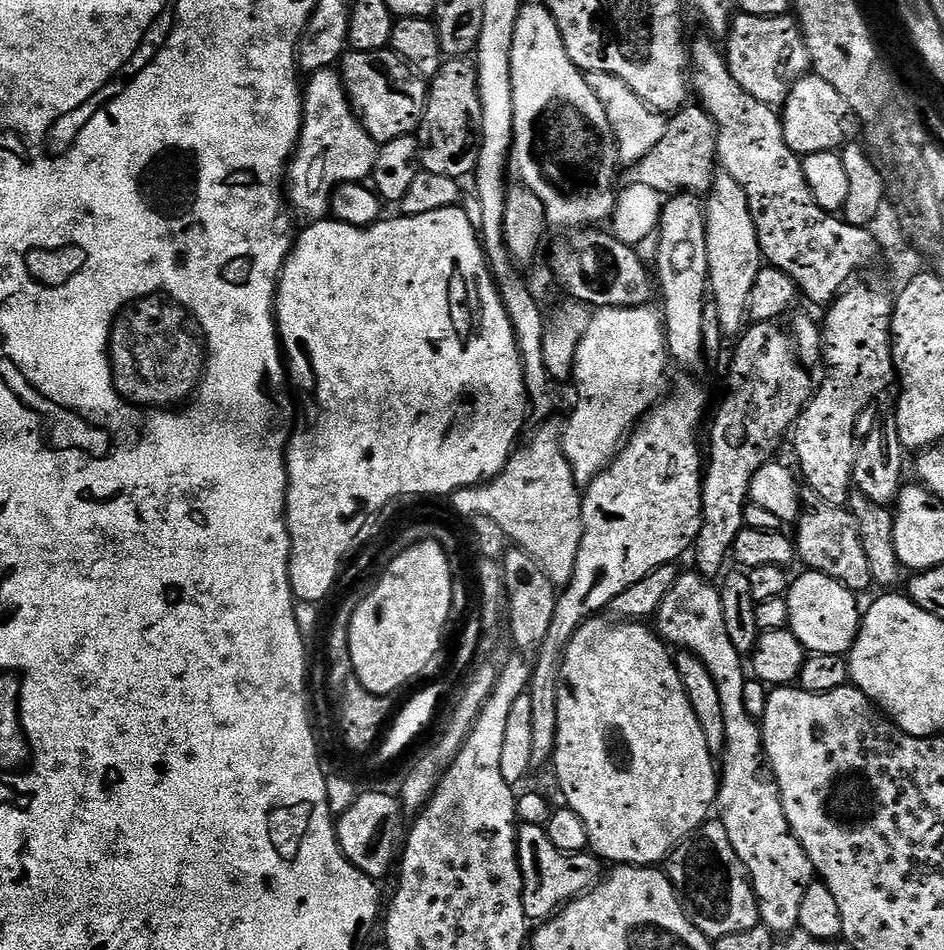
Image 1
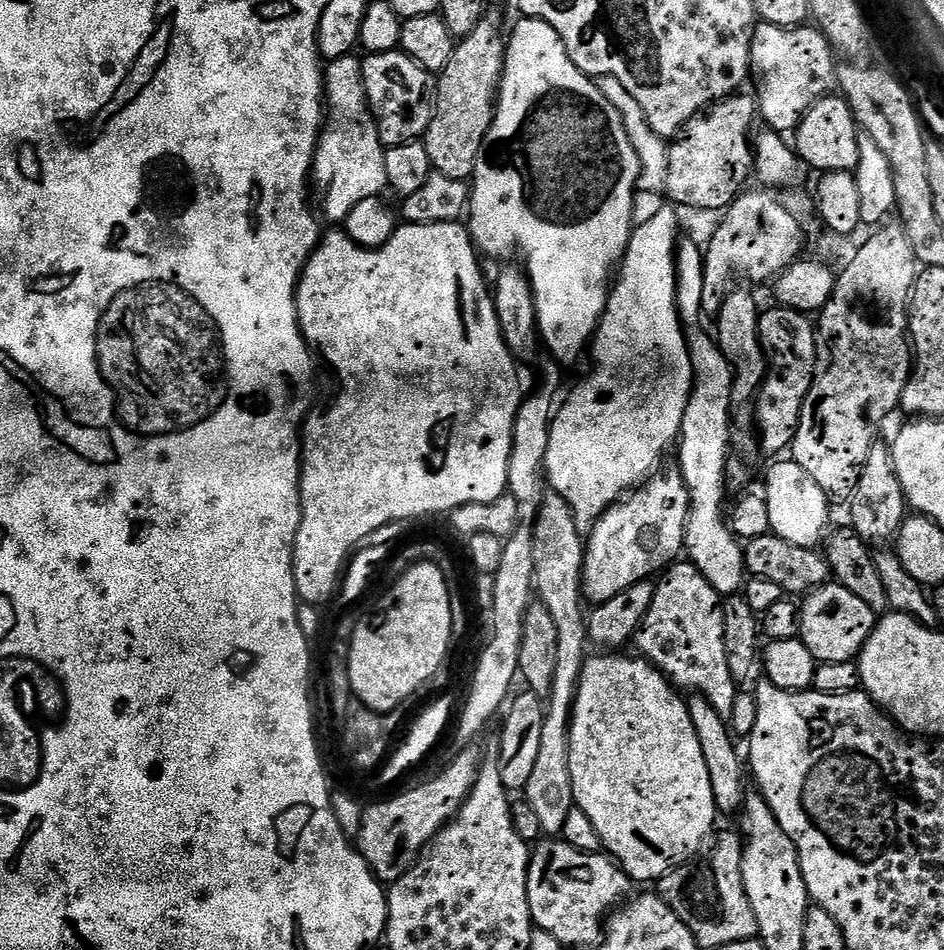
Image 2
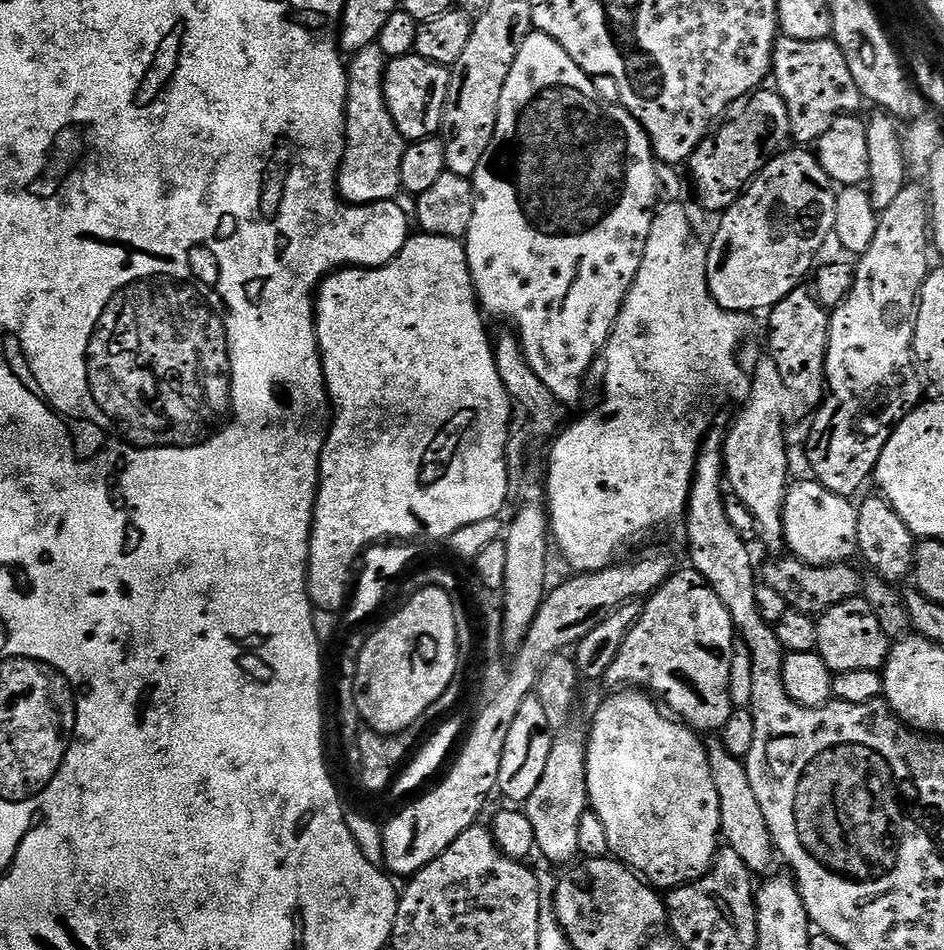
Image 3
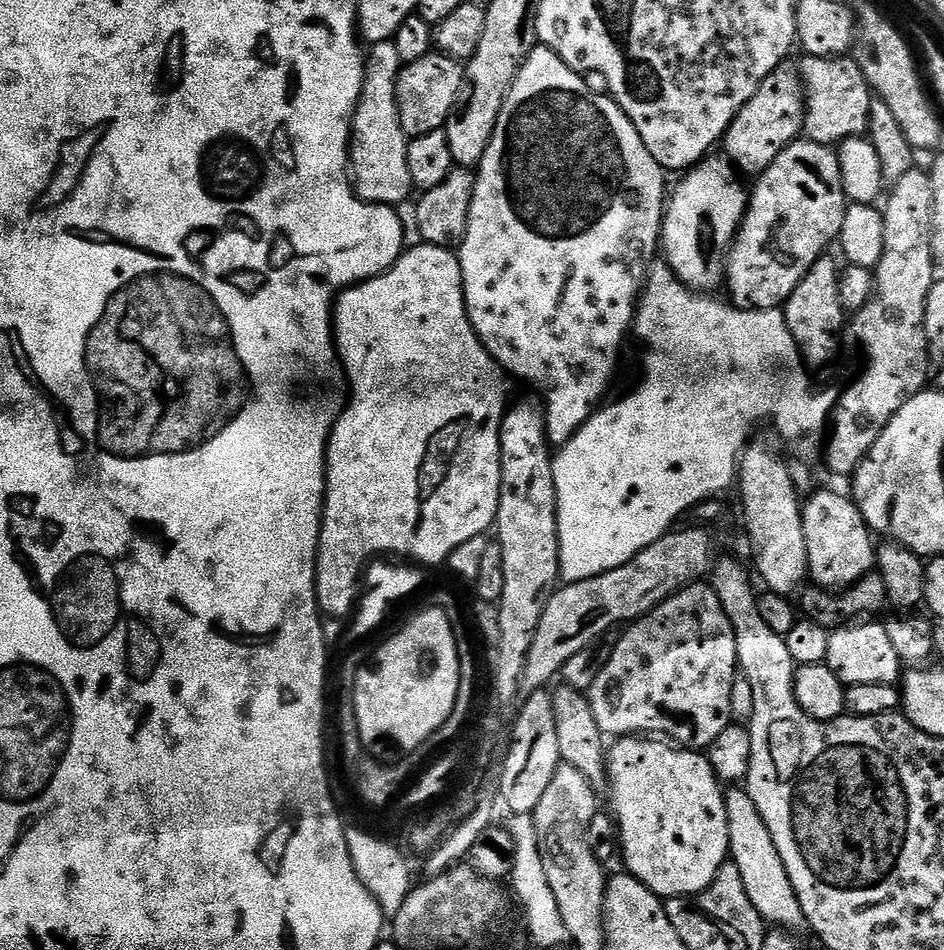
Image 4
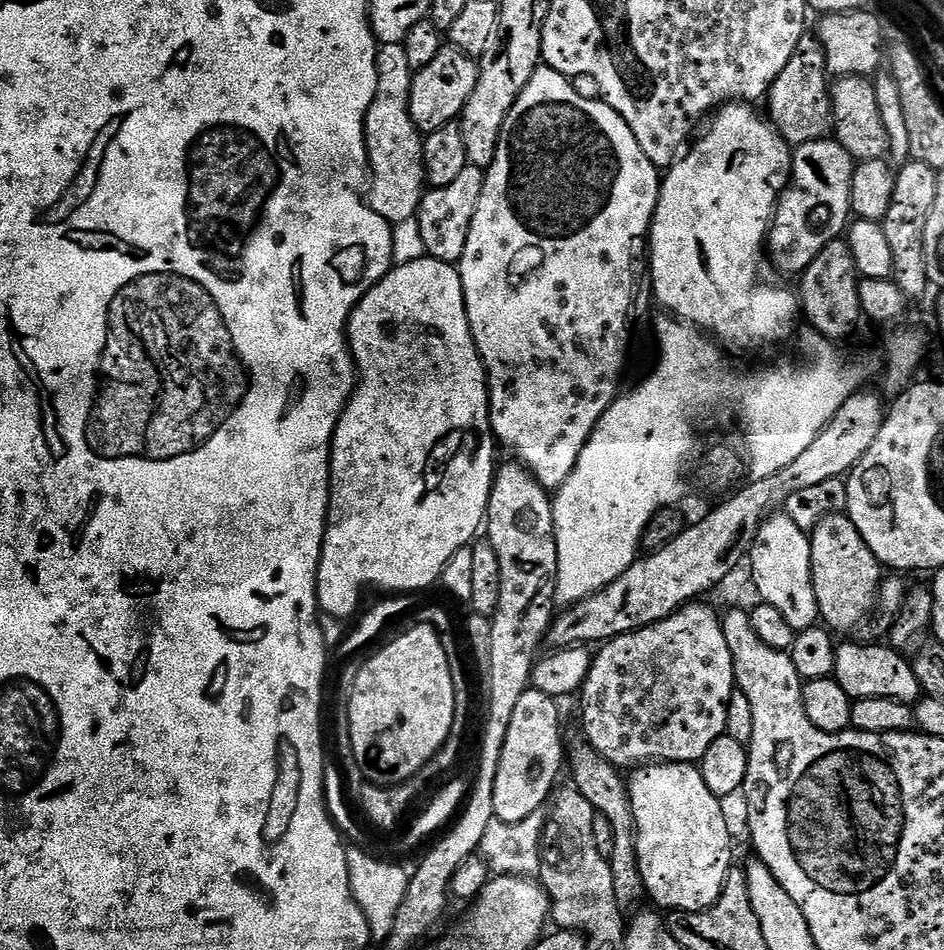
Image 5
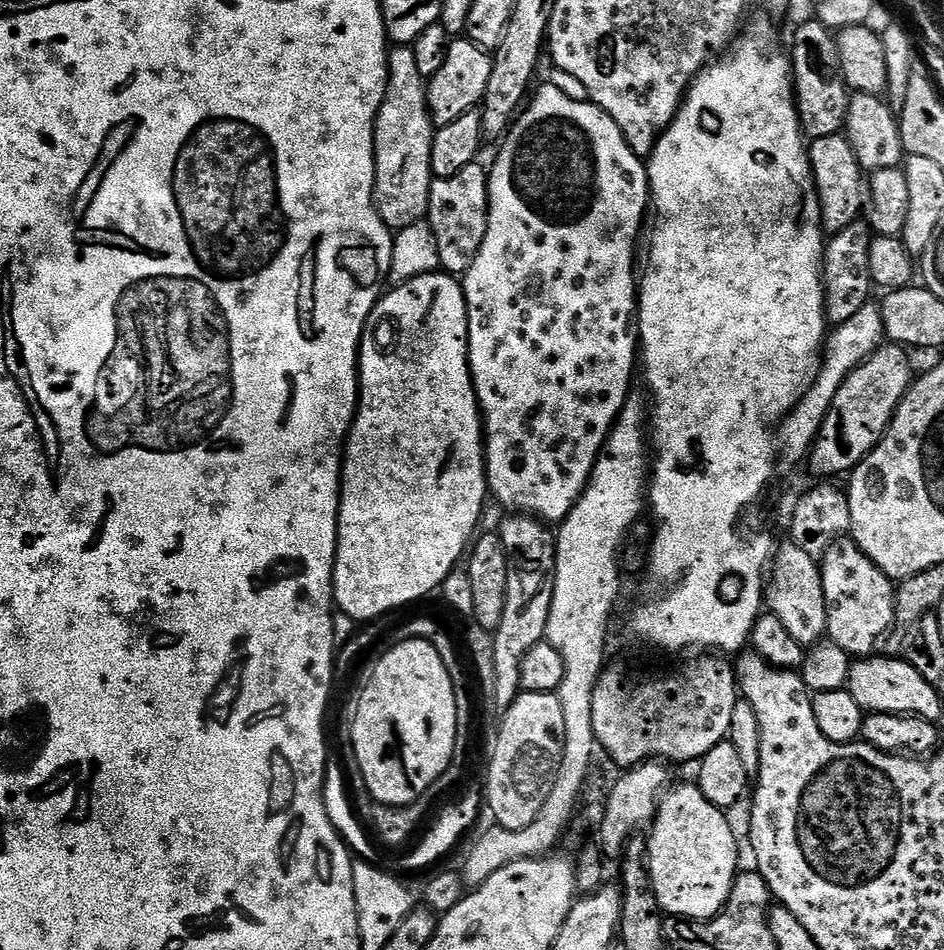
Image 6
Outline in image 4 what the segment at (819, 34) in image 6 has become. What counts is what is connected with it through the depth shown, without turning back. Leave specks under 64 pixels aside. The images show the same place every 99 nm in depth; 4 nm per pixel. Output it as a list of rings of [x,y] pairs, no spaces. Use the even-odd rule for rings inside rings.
[[[788,62],[780,63],[764,79],[762,86],[758,86],[754,98],[750,98],[750,102],[738,110],[734,122],[724,131],[723,155],[739,171],[741,168],[753,174],[765,172],[770,162],[774,162],[774,158],[778,158],[778,154],[782,154],[782,150],[801,135],[805,114],[804,85],[800,83],[799,71],[790,65]]]

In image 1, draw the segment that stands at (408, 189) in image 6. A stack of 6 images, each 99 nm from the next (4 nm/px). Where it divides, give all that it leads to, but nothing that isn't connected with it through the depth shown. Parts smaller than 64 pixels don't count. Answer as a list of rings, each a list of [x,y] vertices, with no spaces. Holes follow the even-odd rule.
[[[335,67],[323,68],[311,73],[302,88],[304,94],[304,121],[300,127],[300,141],[286,173],[286,184],[290,189],[290,208],[297,221],[304,220],[305,225],[316,224],[329,219],[332,210],[332,196],[343,184],[359,184],[372,175],[376,162],[378,145],[356,117],[356,111],[348,100],[344,89],[344,80]]]

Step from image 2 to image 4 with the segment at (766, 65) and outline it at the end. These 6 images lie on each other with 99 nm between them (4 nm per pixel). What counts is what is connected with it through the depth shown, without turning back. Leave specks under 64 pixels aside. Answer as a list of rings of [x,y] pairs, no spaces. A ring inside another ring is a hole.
[[[805,55],[803,59],[798,64],[800,83],[804,85],[803,135],[829,146],[839,145],[841,140],[849,140],[852,136],[864,136],[870,122],[874,93],[855,59],[809,55]]]

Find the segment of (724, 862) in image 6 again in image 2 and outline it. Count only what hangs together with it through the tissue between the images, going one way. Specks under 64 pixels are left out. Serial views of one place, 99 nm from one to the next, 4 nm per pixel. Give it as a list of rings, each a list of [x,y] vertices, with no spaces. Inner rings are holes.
[[[589,655],[585,659],[584,670],[580,675],[580,690],[576,696],[573,720],[569,729],[566,780],[567,783],[572,785],[572,799],[575,807],[581,808],[586,814],[586,818],[590,818],[590,822],[594,822],[594,830],[598,830],[598,838],[603,851],[623,868],[629,881],[652,880],[652,882],[658,882],[667,872],[673,872],[674,869],[695,861],[701,855],[705,845],[709,843],[710,837],[717,827],[715,824],[716,816],[718,817],[718,809],[714,798],[714,786],[710,786],[710,770],[706,770],[706,758],[702,758],[702,742],[698,742],[698,734],[694,730],[694,722],[690,722],[690,714],[688,713],[685,697],[677,691],[672,681],[656,665],[641,658],[639,655],[596,655],[600,656]]]

